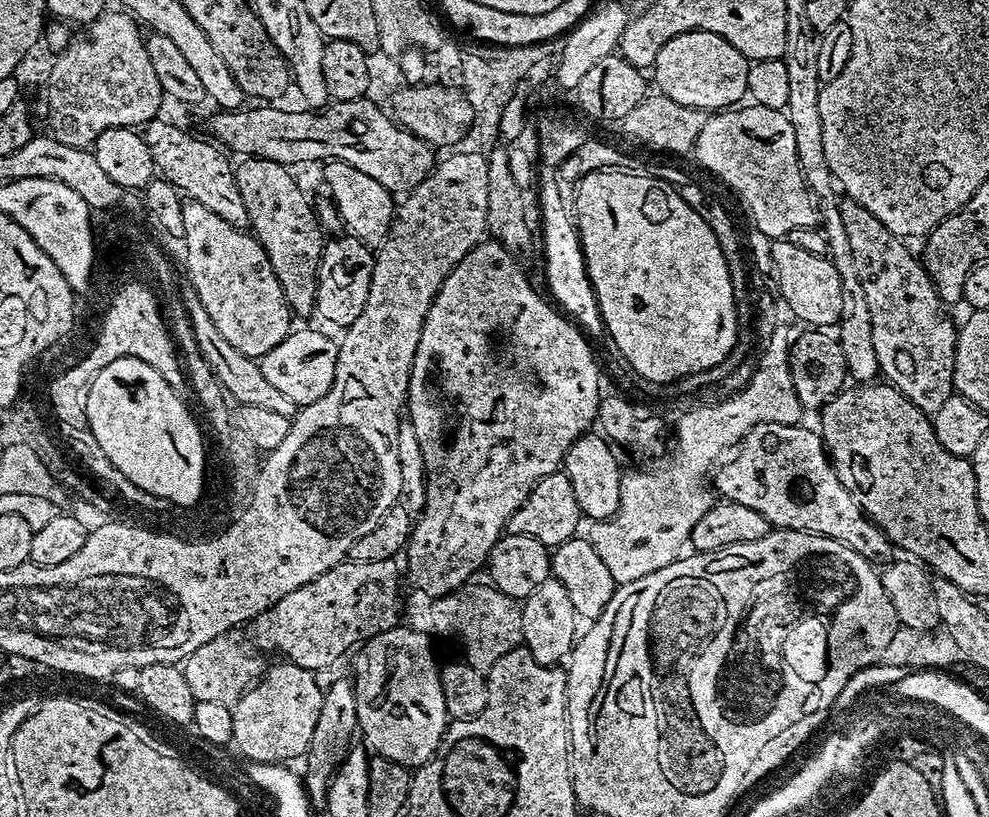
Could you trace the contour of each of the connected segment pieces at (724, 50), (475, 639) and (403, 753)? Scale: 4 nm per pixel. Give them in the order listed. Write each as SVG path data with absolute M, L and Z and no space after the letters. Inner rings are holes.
M687 32L678 38L670 38L670 42L658 50L654 65L656 84L660 87L657 89L666 98L682 106L701 110L728 110L747 97L746 74L749 63L741 52L726 42L726 38L718 38L718 34L709 32Z
M469 583L451 596L437 596L428 608L428 620L432 623L431 631L440 636L457 636L464 643L463 659L487 673L498 662L502 654L519 647L523 643L521 607L517 601L502 594L491 586Z
M404 627L391 628L359 645L354 687L363 743L375 755L415 770L436 755L450 717L442 694L441 665L436 664L429 633Z

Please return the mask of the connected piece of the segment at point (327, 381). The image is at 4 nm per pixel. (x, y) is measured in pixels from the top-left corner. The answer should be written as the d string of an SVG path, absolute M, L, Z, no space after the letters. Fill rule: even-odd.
M300 328L297 332L296 329L289 331L288 336L282 338L282 342L278 342L278 346L274 346L274 350L270 350L258 360L266 382L270 382L270 386L275 386L278 389L278 394L286 394L286 398L290 398L290 402L294 402L297 406L318 402L318 398L325 396L334 382L334 370L337 362L337 341L331 340L324 332L315 332L312 328Z

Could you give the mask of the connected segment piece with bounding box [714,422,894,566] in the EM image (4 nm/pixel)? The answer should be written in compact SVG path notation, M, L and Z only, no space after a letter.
M766 422L765 424L759 424L751 428L745 436L740 439L740 443L736 445L734 449L733 458L729 464L721 463L719 465L718 471L714 476L714 488L717 493L721 492L721 497L724 500L729 500L730 502L738 502L738 506L750 506L750 510L758 510L758 514L762 514L762 518L766 518L769 525L776 530L787 530L790 532L812 532L816 536L825 536L826 538L834 538L838 542L842 542L850 550L854 550L854 554L858 554L862 558L866 558L869 564L873 566L887 566L892 563L894 559L894 545L884 531L881 530L878 525L875 524L873 520L867 516L864 511L858 506L858 502L854 502L854 498L850 494L850 490L846 490L846 486L842 486L842 482L838 482L838 474L834 470L832 461L828 454L828 449L824 446L824 441L819 433L819 431L813 430L812 432L808 428L804 428L800 424L779 424L778 422Z

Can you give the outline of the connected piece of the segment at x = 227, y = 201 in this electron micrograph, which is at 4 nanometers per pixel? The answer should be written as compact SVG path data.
M164 119L150 121L142 132L146 146L150 146L156 172L170 181L187 199L202 202L206 210L214 210L218 218L226 218L230 226L247 229L249 223L246 202L242 202L242 194L238 194L234 164L227 160L229 157L225 149L203 135L195 136L194 133Z

